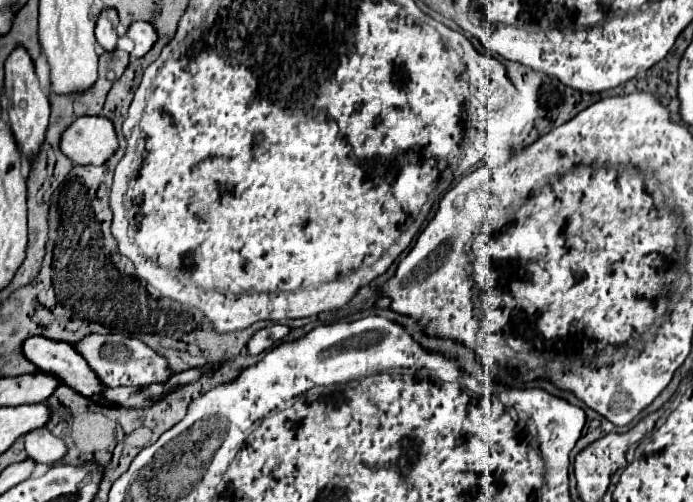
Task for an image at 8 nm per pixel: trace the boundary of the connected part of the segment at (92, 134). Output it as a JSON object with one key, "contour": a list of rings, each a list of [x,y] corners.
{"contour":[[[106,117],[76,119],[62,135],[62,153],[78,165],[104,165],[118,151],[118,137]]]}

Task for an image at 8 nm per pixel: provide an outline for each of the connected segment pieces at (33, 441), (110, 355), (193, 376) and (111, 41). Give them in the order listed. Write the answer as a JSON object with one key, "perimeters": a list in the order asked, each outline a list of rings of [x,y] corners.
{"perimeters":[[[[48,429],[32,431],[30,435],[24,437],[24,443],[26,443],[26,453],[36,463],[44,463],[48,467],[56,467],[68,453],[66,443],[60,437],[54,437]]],[[[88,335],[78,343],[78,353],[84,355],[84,359],[94,367],[96,375],[108,385],[108,387],[138,387],[146,389],[152,383],[168,383],[168,379],[176,373],[170,369],[168,361],[152,351],[148,345],[144,345],[138,339],[126,337],[126,335]]],[[[186,369],[178,375],[174,375],[174,379],[170,379],[168,385],[186,385],[186,383],[192,383],[192,381],[198,381],[202,377],[202,371],[200,369]]],[[[102,11],[100,13],[98,25],[96,25],[96,39],[98,39],[98,45],[106,53],[112,53],[116,49],[116,39],[118,39],[116,25],[118,25],[116,11]]]]}

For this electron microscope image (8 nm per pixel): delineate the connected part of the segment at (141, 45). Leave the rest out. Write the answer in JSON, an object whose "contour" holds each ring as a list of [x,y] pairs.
{"contour":[[[146,21],[132,23],[126,35],[136,43],[136,47],[134,47],[134,51],[132,51],[132,57],[136,57],[136,59],[144,57],[144,55],[150,51],[150,47],[158,41],[156,29],[150,27],[150,23],[146,23]]]}

